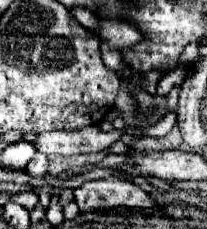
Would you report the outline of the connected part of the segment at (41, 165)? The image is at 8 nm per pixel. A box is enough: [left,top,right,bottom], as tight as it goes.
[27,153,48,177]

